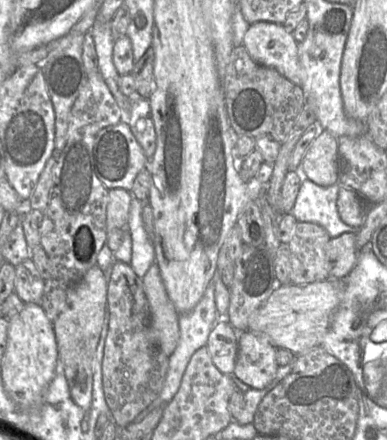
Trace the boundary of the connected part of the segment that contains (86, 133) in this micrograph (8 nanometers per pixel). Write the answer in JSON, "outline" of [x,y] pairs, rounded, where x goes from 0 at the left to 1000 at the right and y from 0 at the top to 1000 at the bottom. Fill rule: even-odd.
{"outline":[[[258,164],[225,168],[225,173],[225,186],[209,200],[181,255],[171,327],[155,348],[145,348],[132,439],[103,511],[103,555],[129,593],[129,632],[116,636],[103,693],[134,734],[168,702],[178,655],[207,639],[235,607],[251,602],[253,577],[274,555],[282,530],[274,514],[282,430],[271,425],[243,389],[240,332],[258,295],[313,277],[313,248]]]}

